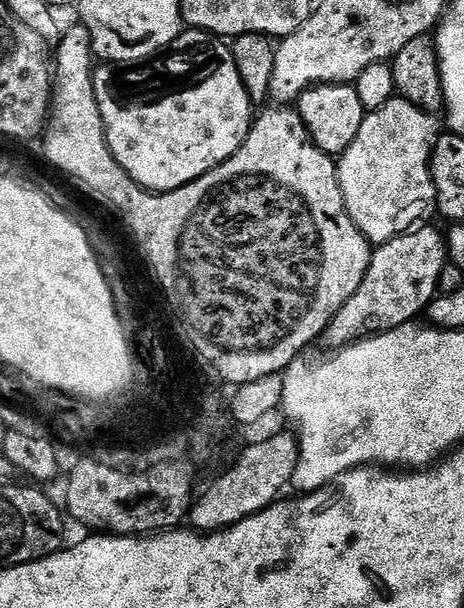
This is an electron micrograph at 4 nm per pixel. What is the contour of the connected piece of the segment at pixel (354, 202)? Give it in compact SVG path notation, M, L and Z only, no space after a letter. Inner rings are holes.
M401 98L390 100L384 106L380 106L374 112L366 112L362 118L362 125L356 134L356 138L352 142L352 146L348 146L348 150L342 153L340 159L337 161L338 166L338 185L342 191L342 197L346 203L348 214L352 218L352 222L370 241L371 245L377 246L379 244L387 244L392 238L396 238L401 232L409 232L411 228L419 223L421 216L426 216L436 208L436 193L434 190L434 179L430 177L430 154L434 146L435 140L440 135L438 124L431 113L424 111L422 108L417 108L412 102Z

